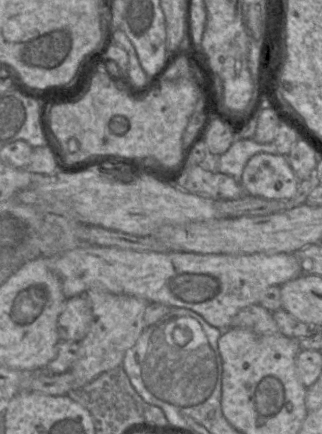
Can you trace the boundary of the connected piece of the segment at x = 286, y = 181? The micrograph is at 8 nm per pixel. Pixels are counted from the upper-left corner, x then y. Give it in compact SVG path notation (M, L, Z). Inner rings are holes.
M257 153L245 165L239 182L248 195L289 200L295 195L301 181L286 156Z

